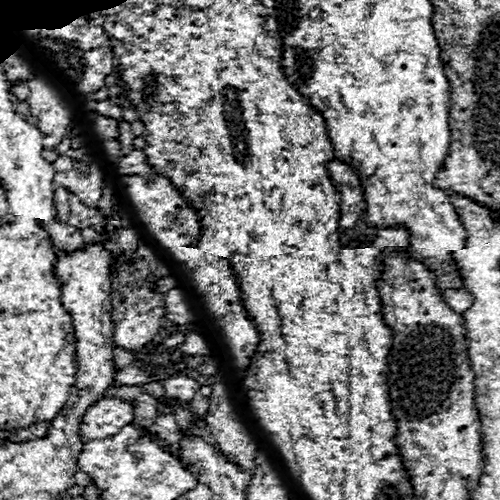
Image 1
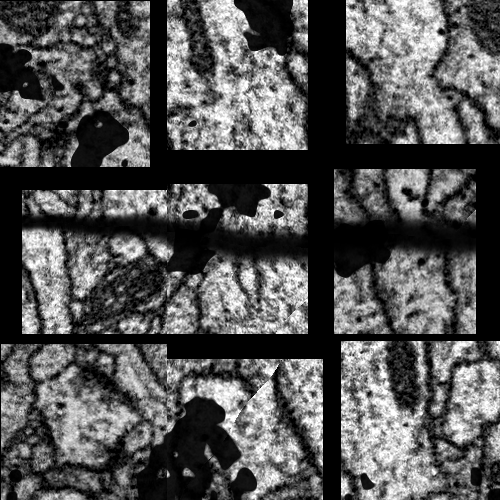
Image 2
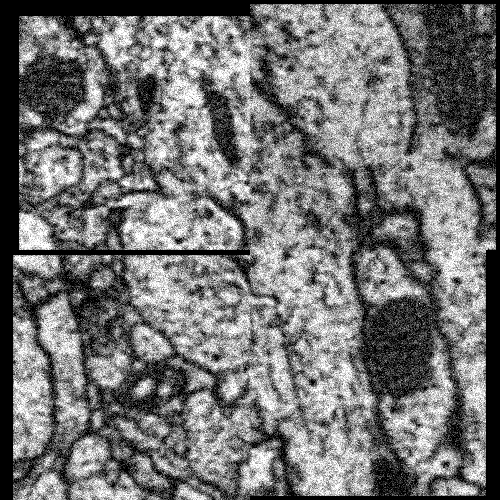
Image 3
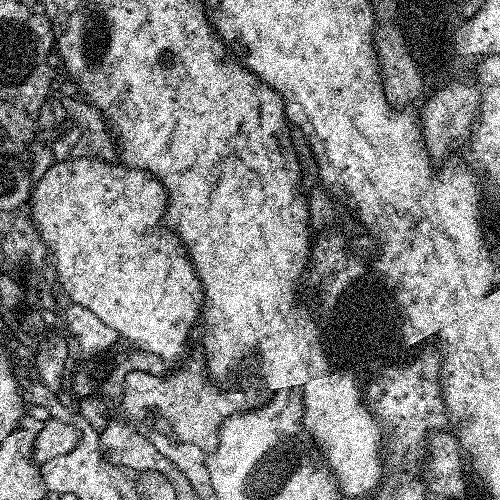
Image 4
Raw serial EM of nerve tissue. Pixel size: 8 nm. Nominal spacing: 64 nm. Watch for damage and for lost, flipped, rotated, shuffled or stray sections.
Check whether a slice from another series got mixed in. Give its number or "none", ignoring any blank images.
none

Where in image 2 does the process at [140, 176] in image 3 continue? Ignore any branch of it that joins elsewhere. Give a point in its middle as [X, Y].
[112, 102]

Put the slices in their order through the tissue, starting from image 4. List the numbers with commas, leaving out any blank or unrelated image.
4, 3, 1, 2

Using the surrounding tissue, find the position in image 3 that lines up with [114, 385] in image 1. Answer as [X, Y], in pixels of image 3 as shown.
[95, 422]

